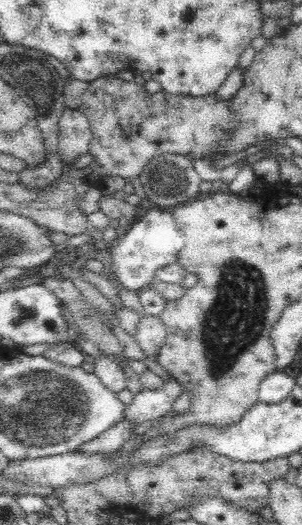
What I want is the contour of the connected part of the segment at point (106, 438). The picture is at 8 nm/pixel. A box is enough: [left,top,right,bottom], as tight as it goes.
[73,416,133,454]

